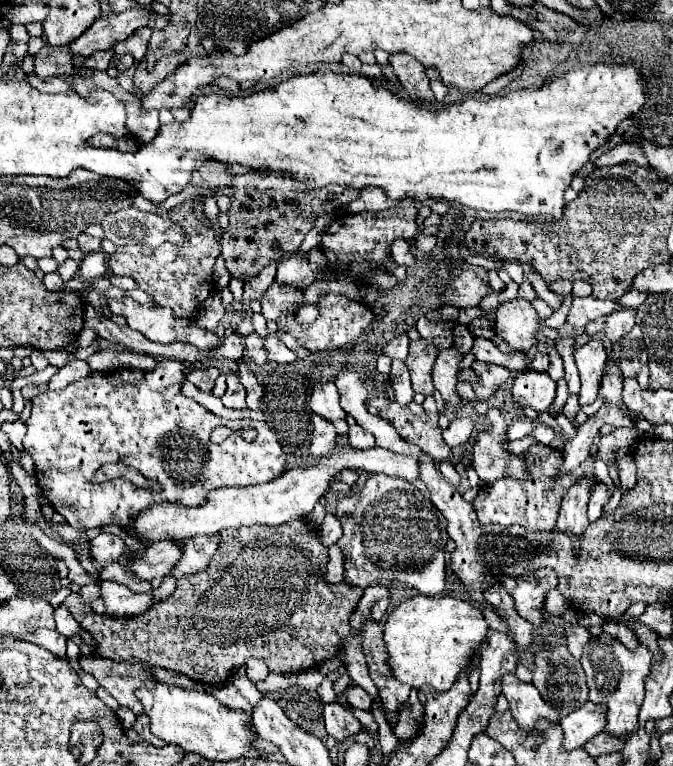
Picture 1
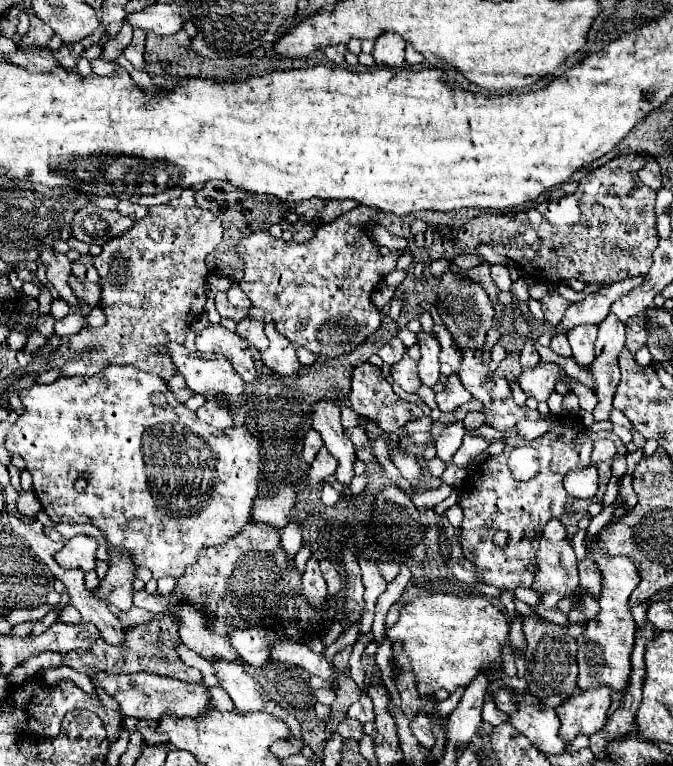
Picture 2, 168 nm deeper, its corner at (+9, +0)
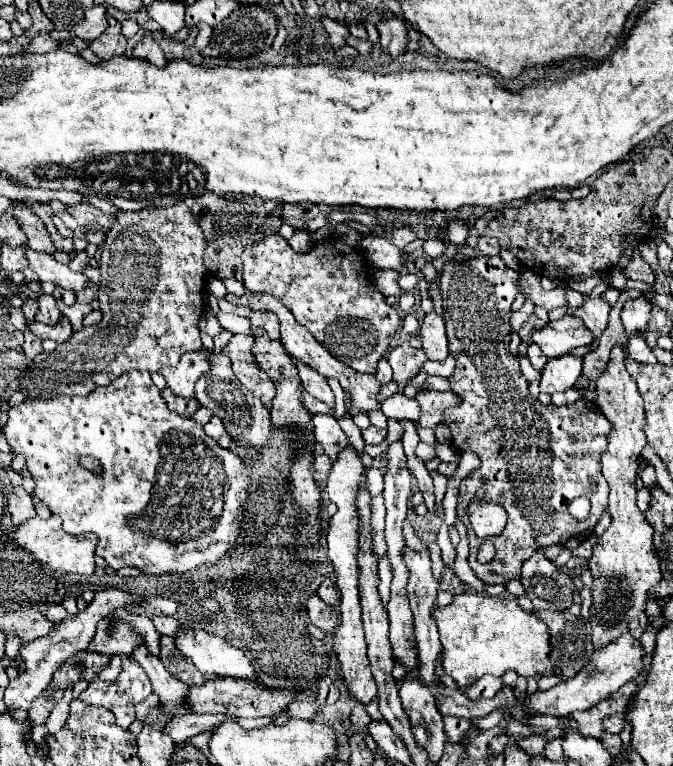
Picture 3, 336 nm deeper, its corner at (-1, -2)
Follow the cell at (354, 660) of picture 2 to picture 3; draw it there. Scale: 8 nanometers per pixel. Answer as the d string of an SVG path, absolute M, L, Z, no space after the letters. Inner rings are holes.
M383 556L378 564L378 575L380 578L378 590L382 598L382 605L386 608L386 604L390 600L390 585L392 581L391 566L386 556Z

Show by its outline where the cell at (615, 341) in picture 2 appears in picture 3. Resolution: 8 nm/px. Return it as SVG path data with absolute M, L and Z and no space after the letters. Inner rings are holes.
M642 298L638 300L628 300L622 308L622 324L626 328L626 332L630 336L636 334L636 330L646 328L648 320L650 320L650 312L652 312L652 304L650 302L642 302Z

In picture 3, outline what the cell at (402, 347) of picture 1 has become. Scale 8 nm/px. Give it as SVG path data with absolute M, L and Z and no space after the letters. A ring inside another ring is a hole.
M408 342L390 350L390 354L388 354L388 362L394 370L394 378L398 378L398 380L415 378L416 372L420 370L420 366L426 360L428 358L426 358L424 350L414 350Z

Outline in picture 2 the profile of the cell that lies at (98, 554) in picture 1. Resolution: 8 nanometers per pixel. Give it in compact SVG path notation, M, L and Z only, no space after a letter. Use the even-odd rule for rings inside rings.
M74 536L56 554L56 562L62 568L82 568L84 572L96 568L98 542L90 536Z

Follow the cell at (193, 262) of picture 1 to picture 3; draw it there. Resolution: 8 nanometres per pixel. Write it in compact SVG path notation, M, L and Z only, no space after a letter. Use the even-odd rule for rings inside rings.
M184 202L168 208L118 212L112 230L108 230L108 236L100 246L102 280L98 288L98 306L104 314L102 322L98 324L100 330L96 330L96 326L86 326L80 332L74 332L68 342L58 344L54 352L38 354L22 374L20 392L24 392L24 398L52 398L52 394L84 396L98 386L108 386L128 370L136 368L158 372L164 366L176 366L182 354L202 348L198 322L206 312L206 268L202 262L204 250L206 238L202 228L194 222L194 216Z

